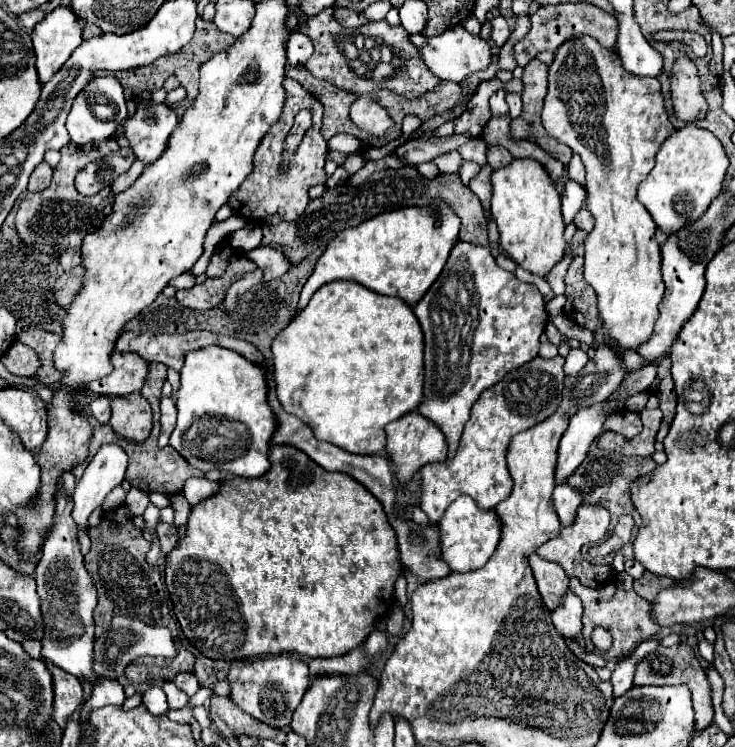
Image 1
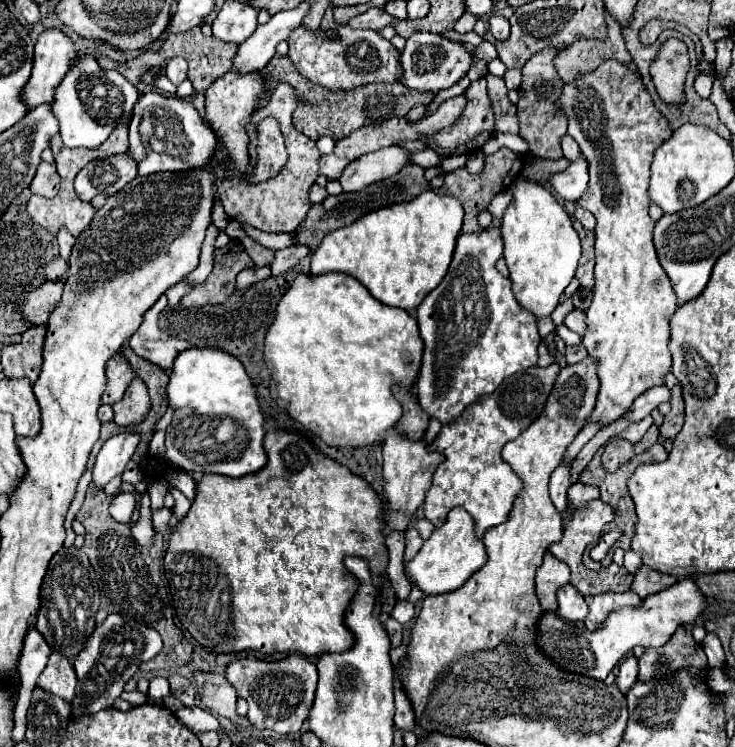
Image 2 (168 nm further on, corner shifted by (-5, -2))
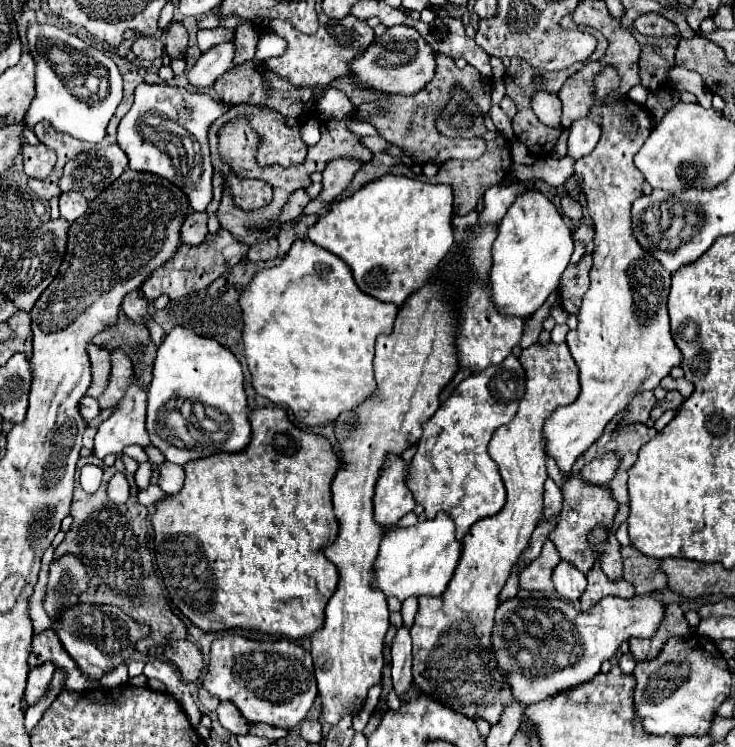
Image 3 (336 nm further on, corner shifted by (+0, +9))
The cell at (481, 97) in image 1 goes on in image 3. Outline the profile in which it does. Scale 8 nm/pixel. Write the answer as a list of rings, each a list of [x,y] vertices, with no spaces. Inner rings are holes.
[[[438,54],[438,72],[434,74],[434,80],[430,80],[430,84],[426,84],[426,88],[414,96],[388,96],[386,100],[380,100],[378,104],[362,104],[362,110],[356,110],[356,116],[368,120],[378,128],[380,136],[384,136],[390,144],[402,148],[406,154],[414,156],[416,162],[436,162],[438,166],[442,166],[446,160],[452,158],[462,158],[462,160],[476,160],[478,156],[482,156],[482,152],[486,150],[486,140],[484,138],[446,138],[438,132],[436,128],[436,120],[440,118],[442,110],[448,106],[448,102],[452,100],[452,92],[456,86],[462,86],[466,90],[466,94],[476,102],[476,106],[482,112],[484,118],[484,126],[488,130],[496,130],[492,120],[488,118],[488,110],[490,110],[490,92],[492,92],[492,80],[486,80],[484,76],[478,76],[474,66],[466,66],[466,68],[458,68],[454,64],[454,60],[450,60],[448,56]],[[378,108],[384,108],[386,114],[380,116],[376,114]]]

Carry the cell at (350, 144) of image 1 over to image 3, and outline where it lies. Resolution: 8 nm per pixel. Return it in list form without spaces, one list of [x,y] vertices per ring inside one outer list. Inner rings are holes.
[[[318,120],[304,122],[300,132],[302,132],[302,138],[308,140],[308,146],[312,146],[312,144],[316,144],[320,140],[320,122]]]

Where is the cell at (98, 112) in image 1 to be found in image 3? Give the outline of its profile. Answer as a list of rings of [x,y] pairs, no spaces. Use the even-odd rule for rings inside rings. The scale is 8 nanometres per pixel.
[[[32,24],[28,28],[28,50],[34,56],[38,70],[36,70],[36,96],[30,104],[30,110],[24,116],[24,124],[28,128],[32,128],[40,120],[48,120],[52,124],[52,128],[58,132],[70,134],[70,136],[90,142],[90,144],[98,144],[106,136],[106,126],[108,126],[110,118],[114,116],[114,112],[122,100],[122,94],[124,94],[122,74],[120,74],[118,66],[114,64],[114,60],[108,58],[98,48],[88,46],[78,36],[74,36],[66,30],[60,30],[52,24]]]

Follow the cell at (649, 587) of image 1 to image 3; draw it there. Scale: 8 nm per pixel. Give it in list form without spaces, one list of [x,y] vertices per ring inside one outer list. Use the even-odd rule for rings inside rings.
[[[634,546],[622,548],[620,552],[624,556],[624,580],[634,584],[636,594],[646,594],[666,588],[666,574],[662,572],[662,568],[658,568],[660,566],[658,560],[644,558]],[[642,564],[644,568],[640,568]]]

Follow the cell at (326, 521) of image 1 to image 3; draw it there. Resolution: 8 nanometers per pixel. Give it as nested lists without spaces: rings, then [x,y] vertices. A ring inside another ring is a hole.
[[[260,408],[250,412],[250,424],[252,424],[252,440],[250,444],[238,452],[238,454],[216,454],[210,458],[194,460],[184,466],[186,470],[186,482],[182,486],[182,492],[174,496],[166,496],[162,502],[156,504],[156,512],[152,516],[152,526],[154,526],[154,542],[156,542],[156,564],[162,572],[166,590],[170,594],[172,604],[200,630],[204,632],[224,632],[232,628],[242,628],[242,630],[258,630],[262,634],[272,634],[272,636],[282,636],[288,640],[312,636],[314,632],[322,630],[324,626],[324,608],[330,600],[330,596],[336,590],[338,584],[338,570],[336,566],[324,556],[324,548],[328,548],[336,536],[338,536],[338,520],[332,508],[332,492],[330,484],[340,470],[342,462],[340,456],[332,450],[332,446],[326,442],[326,438],[302,432],[296,428],[286,412],[282,408]]]

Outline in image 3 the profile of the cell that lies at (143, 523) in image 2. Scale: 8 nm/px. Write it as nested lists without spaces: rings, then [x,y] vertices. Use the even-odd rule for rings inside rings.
[[[146,460],[146,462],[142,462],[142,464],[138,466],[138,470],[136,470],[136,474],[134,474],[138,488],[146,488],[146,486],[150,484],[150,476],[152,476],[152,464]]]

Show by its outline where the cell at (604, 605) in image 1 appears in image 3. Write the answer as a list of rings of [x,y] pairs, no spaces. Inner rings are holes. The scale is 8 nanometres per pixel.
[[[598,564],[586,574],[586,578],[588,578],[588,586],[584,596],[580,598],[582,610],[588,610],[590,606],[594,606],[602,596],[634,596],[632,584],[628,584],[626,580],[616,580],[616,582],[608,580]]]

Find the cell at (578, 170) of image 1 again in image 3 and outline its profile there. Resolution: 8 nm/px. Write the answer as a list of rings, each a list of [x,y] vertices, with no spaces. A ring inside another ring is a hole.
[[[536,92],[534,94],[534,114],[550,128],[562,128],[560,124],[560,116],[562,116],[562,108],[560,108],[560,100],[556,96],[550,96],[550,92]]]

